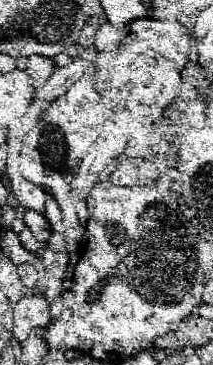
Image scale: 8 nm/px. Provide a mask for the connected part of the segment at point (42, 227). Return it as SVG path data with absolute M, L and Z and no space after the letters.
M26 210L24 214L24 226L32 232L32 236L38 240L40 248L38 248L38 256L44 254L44 248L46 248L46 242L50 240L52 232L48 230L48 218L36 210Z

